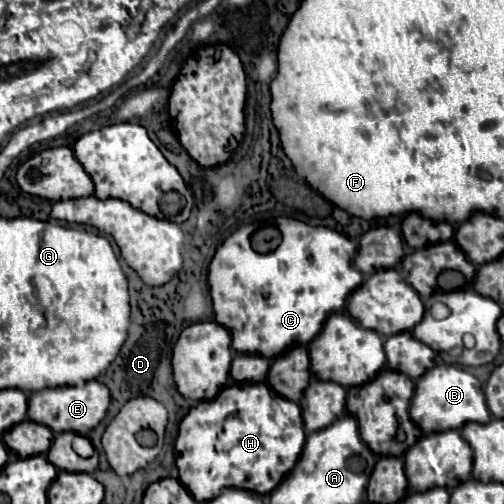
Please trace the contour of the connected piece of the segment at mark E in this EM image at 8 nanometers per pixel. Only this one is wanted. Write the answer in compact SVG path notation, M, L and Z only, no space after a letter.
M92 380L86 384L86 388L58 386L58 388L48 388L48 390L40 390L36 394L30 394L28 418L48 426L54 434L76 432L76 434L86 436L106 416L108 406L110 406L108 388L104 384L100 384L98 380Z

